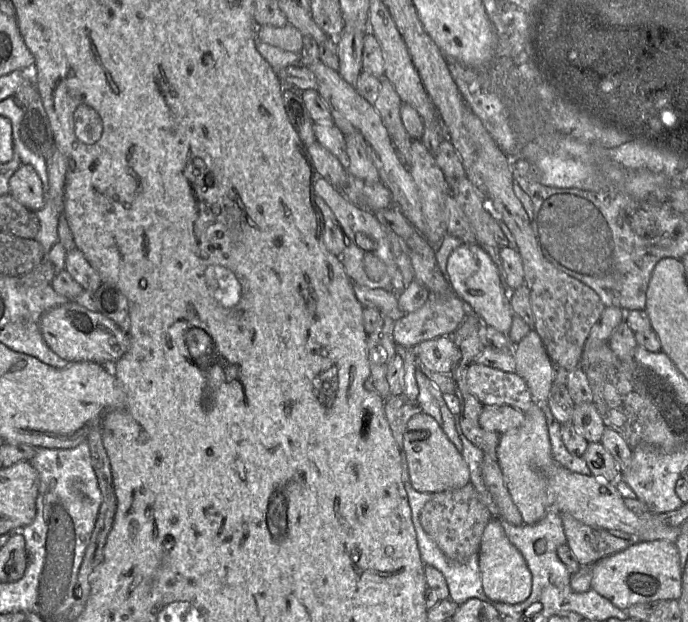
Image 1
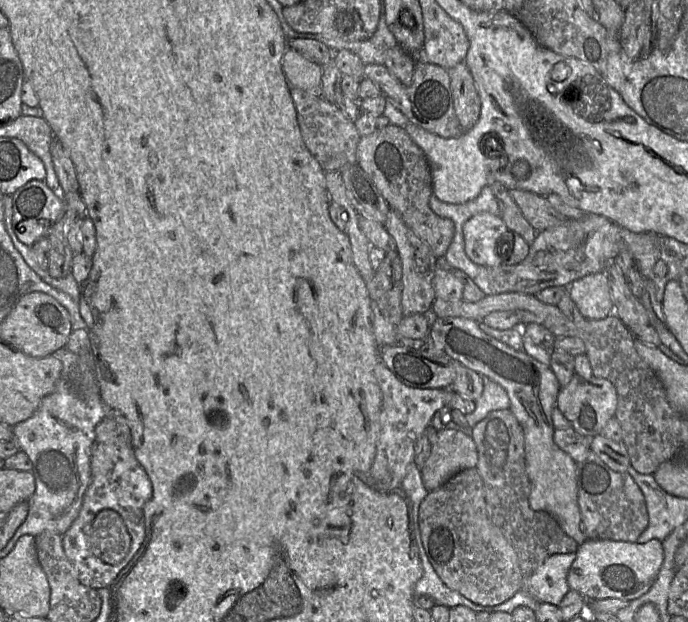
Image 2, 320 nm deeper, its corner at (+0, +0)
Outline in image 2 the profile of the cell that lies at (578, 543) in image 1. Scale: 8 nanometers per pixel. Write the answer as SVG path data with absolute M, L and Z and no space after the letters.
M591 449L576 468L578 504L587 539L635 542L647 528L649 516L644 495L630 474L612 470Z

